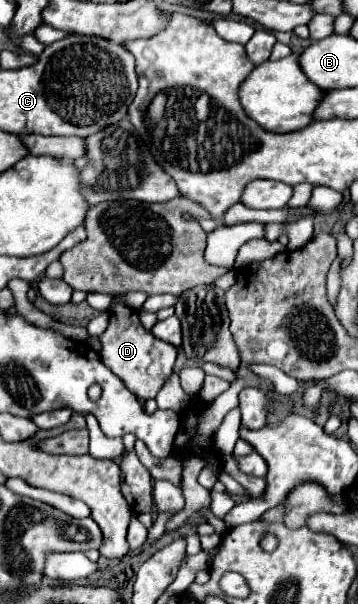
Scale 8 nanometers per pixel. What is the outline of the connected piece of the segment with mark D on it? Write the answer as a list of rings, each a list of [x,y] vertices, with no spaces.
[[[122,304],[110,308],[110,326],[100,336],[100,342],[102,342],[102,350],[100,350],[102,364],[110,368],[140,400],[156,398],[156,394],[172,374],[174,360],[178,354],[176,346],[156,340],[150,332],[142,328],[138,320],[138,312]]]

